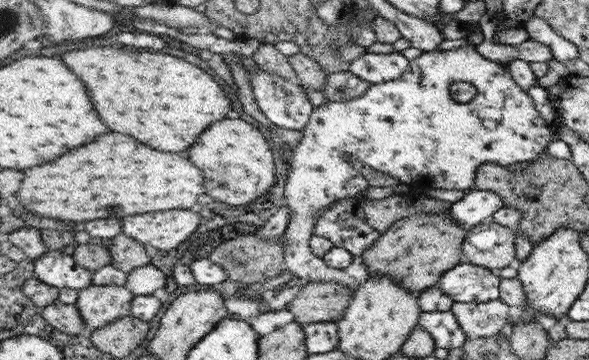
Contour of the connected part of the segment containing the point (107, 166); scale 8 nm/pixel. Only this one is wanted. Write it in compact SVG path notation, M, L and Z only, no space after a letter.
M117 132L103 134L103 138L95 140L93 144L87 144L79 150L71 150L45 166L35 166L27 170L23 190L19 192L21 198L29 200L29 210L41 214L41 217L59 218L59 221L65 222L125 218L133 214L147 214L171 208L193 208L203 194L205 194L203 170L197 168L189 158L155 150L129 134Z

